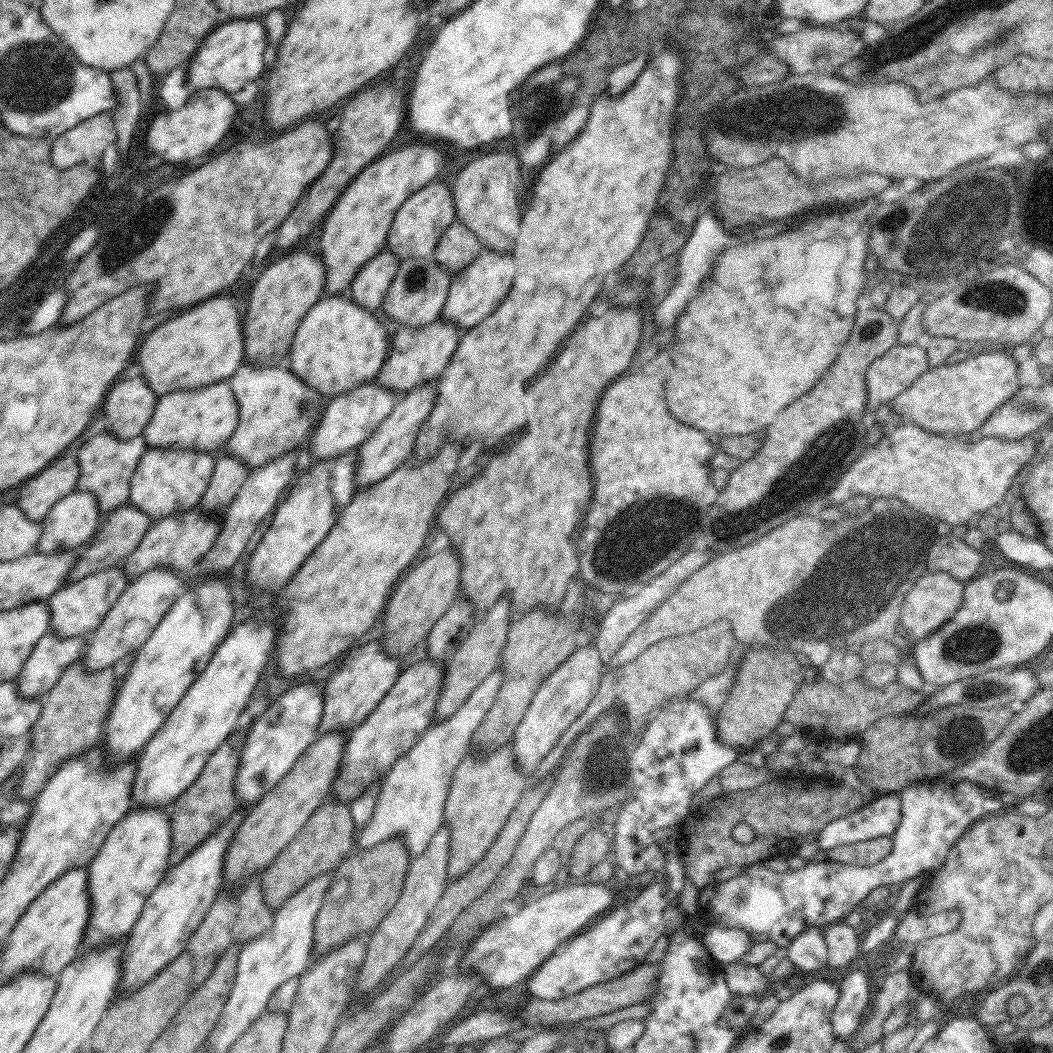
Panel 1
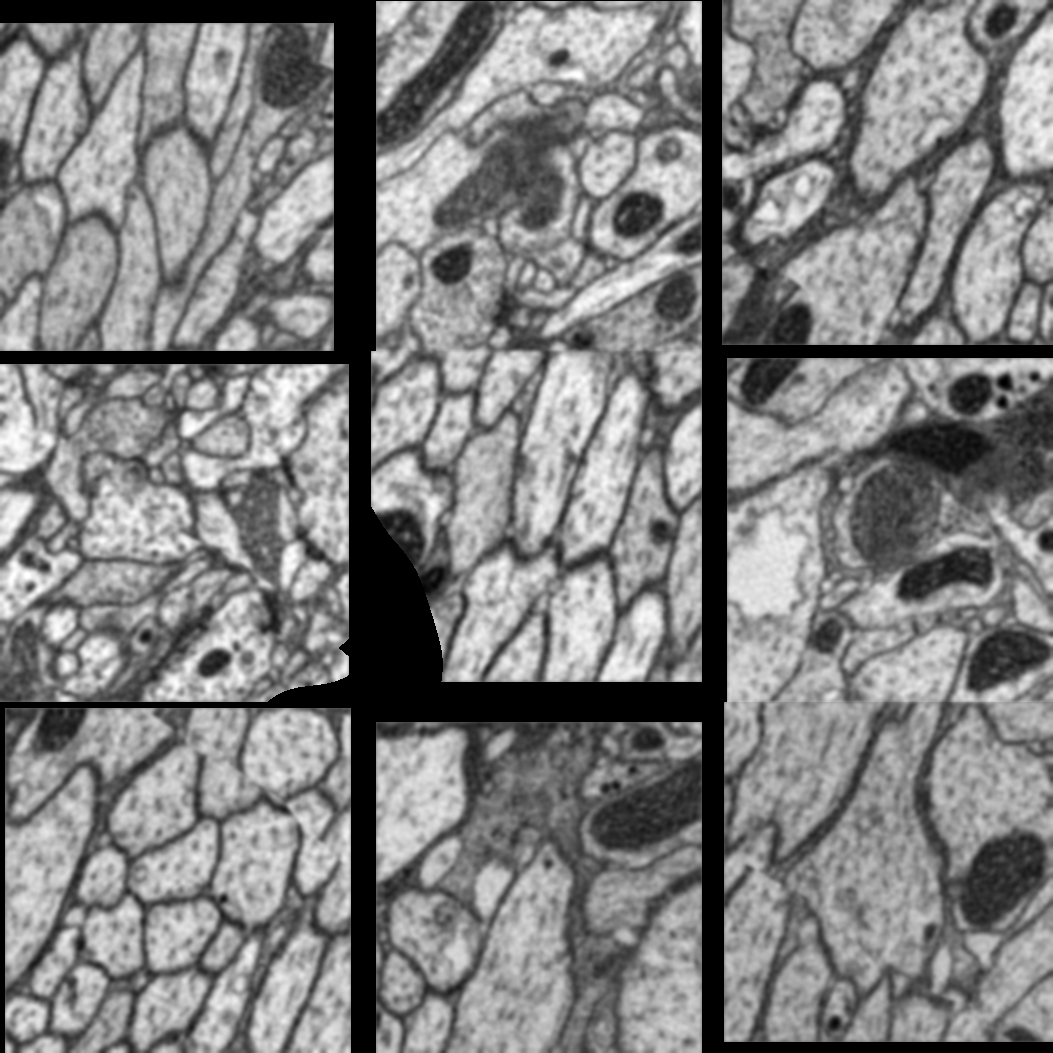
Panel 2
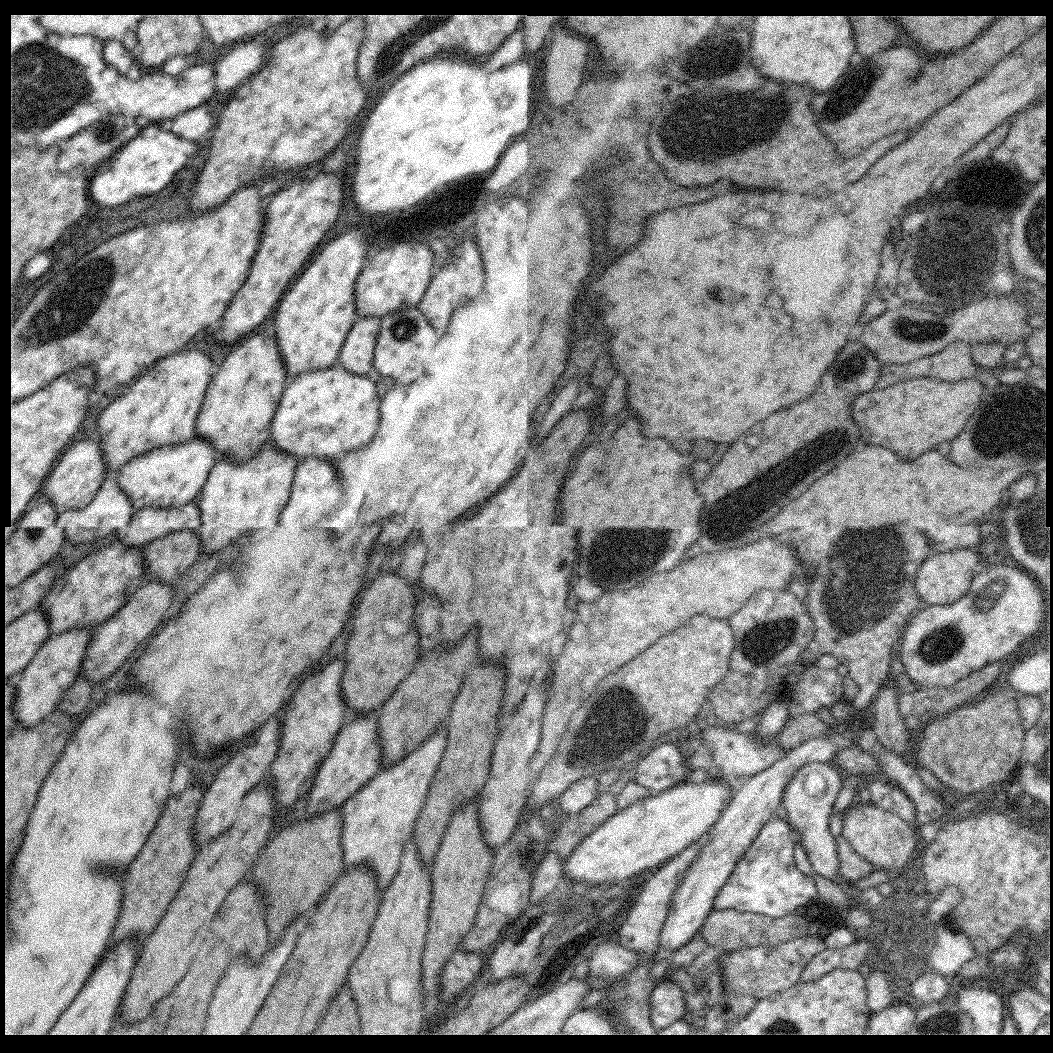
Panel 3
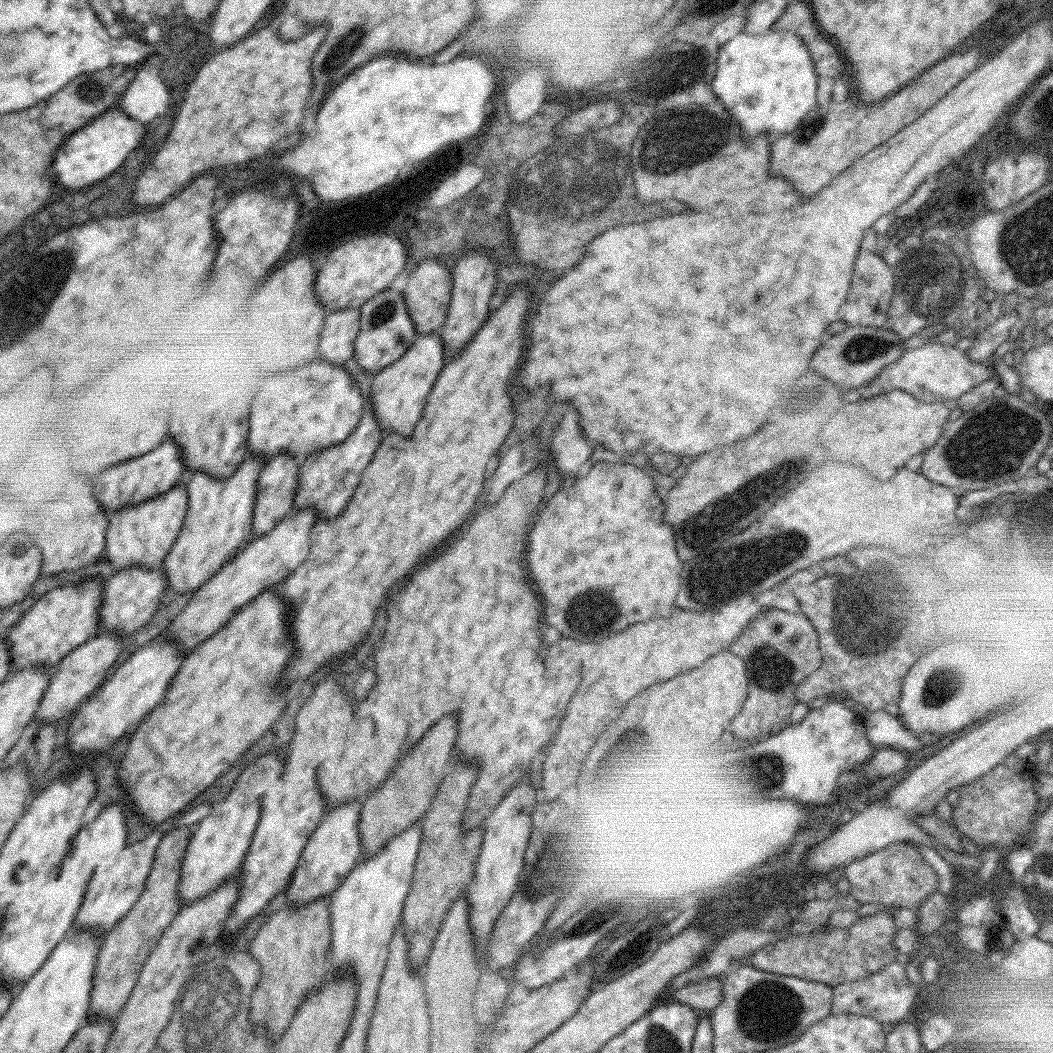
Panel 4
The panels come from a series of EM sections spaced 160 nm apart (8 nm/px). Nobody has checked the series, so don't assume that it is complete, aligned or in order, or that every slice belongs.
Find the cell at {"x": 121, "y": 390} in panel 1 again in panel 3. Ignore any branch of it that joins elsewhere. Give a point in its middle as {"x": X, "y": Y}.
{"x": 80, "y": 474}

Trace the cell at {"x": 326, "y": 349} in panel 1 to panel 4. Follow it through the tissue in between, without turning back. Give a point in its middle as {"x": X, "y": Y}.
{"x": 308, "y": 409}

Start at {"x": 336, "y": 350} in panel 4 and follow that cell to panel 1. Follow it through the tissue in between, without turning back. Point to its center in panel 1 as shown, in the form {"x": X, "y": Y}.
{"x": 368, "y": 288}

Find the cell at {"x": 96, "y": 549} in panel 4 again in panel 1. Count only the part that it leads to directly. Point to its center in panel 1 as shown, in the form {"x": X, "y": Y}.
{"x": 107, "y": 464}

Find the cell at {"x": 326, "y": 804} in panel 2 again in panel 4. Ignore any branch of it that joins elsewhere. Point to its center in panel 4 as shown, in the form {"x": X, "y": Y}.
{"x": 276, "y": 483}

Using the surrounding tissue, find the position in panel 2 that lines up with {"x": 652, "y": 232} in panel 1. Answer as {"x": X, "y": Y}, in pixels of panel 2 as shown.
{"x": 601, "y": 942}

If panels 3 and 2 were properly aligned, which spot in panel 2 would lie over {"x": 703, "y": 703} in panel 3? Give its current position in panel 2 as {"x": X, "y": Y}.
{"x": 404, "y": 341}

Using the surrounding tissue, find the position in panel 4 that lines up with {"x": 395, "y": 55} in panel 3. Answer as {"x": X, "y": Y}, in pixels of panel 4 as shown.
{"x": 377, "y": 25}

